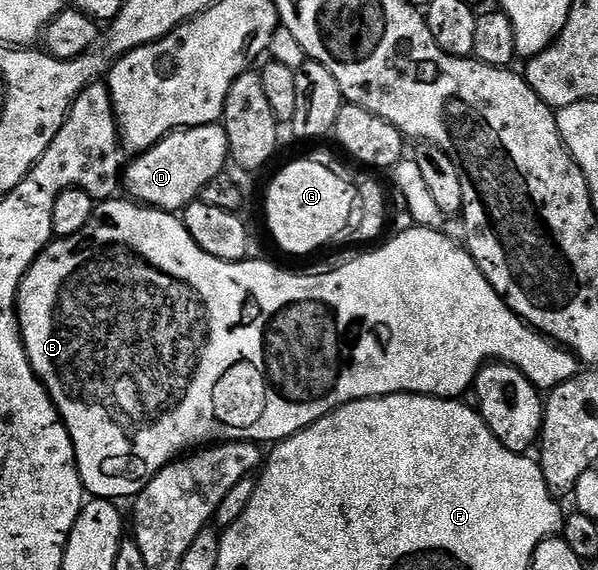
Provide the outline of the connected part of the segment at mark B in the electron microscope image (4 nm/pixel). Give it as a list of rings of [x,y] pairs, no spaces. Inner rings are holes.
[[[112,198],[96,203],[95,213],[85,226],[81,226],[81,230],[77,230],[77,234],[52,239],[20,282],[17,301],[19,333],[23,335],[23,345],[29,362],[39,375],[40,382],[47,387],[47,393],[51,395],[59,417],[69,430],[84,489],[100,500],[119,502],[122,501],[122,496],[138,496],[139,491],[165,465],[192,450],[229,440],[287,440],[317,422],[322,416],[358,400],[378,400],[384,396],[404,394],[459,398],[466,388],[474,385],[475,375],[488,362],[512,364],[540,390],[561,386],[561,382],[569,382],[581,371],[579,357],[544,336],[542,332],[535,331],[526,320],[518,316],[500,298],[497,290],[493,290],[493,286],[466,247],[462,243],[451,241],[440,230],[411,226],[408,232],[393,237],[388,244],[380,243],[376,252],[367,252],[364,256],[333,269],[332,272],[319,272],[316,276],[298,276],[295,272],[278,272],[273,265],[254,258],[213,258],[213,254],[205,254],[205,250],[201,250],[201,246],[193,242],[189,230],[178,215],[164,212],[161,208],[132,202],[130,199],[119,199]]]

